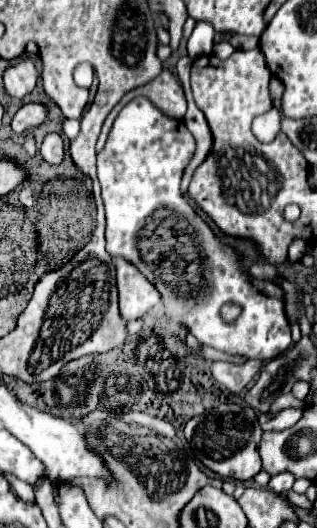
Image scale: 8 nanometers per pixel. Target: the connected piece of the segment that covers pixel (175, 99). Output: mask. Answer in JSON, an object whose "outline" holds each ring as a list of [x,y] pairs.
{"outline":[[[164,68],[158,78],[154,78],[154,80],[148,82],[146,85],[125,94],[121,101],[112,109],[102,126],[102,134],[100,134],[98,144],[96,144],[98,152],[104,148],[108,132],[110,132],[120,110],[137,96],[147,97],[160,110],[164,110],[164,114],[168,114],[168,116],[172,116],[174,119],[180,120],[187,110],[184,91],[178,78]]]}

